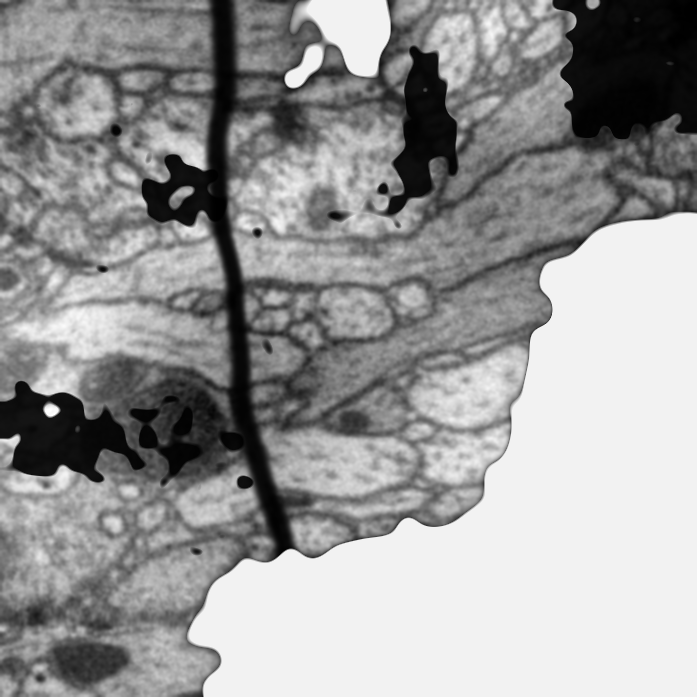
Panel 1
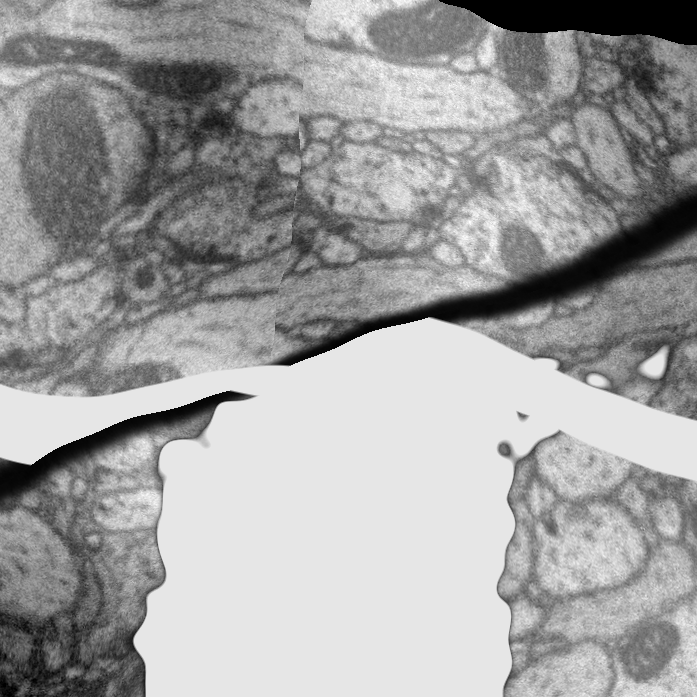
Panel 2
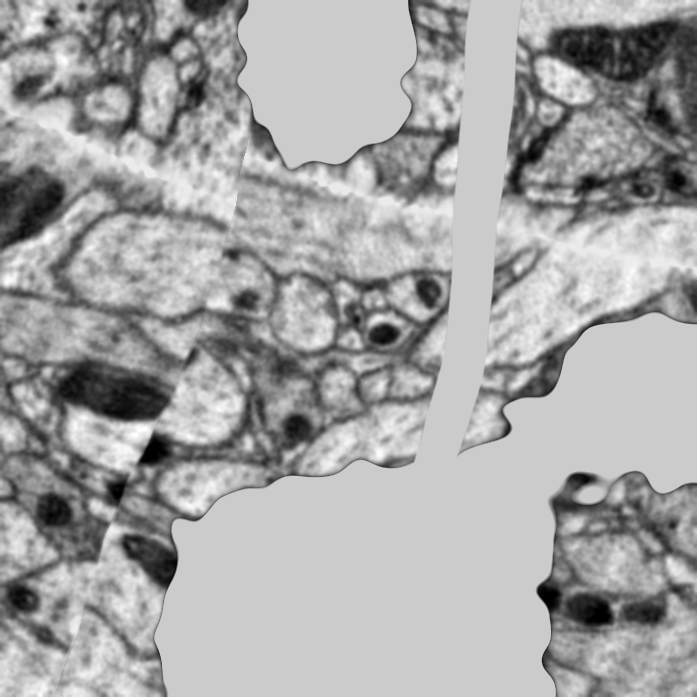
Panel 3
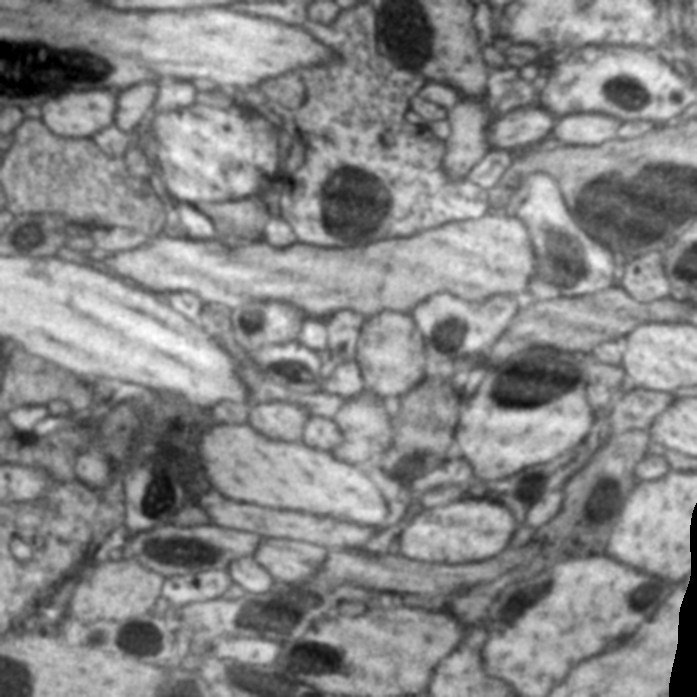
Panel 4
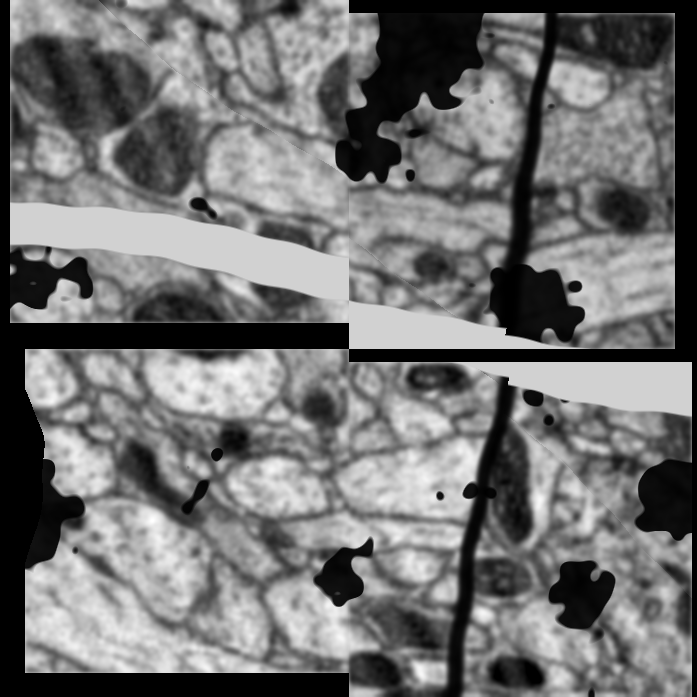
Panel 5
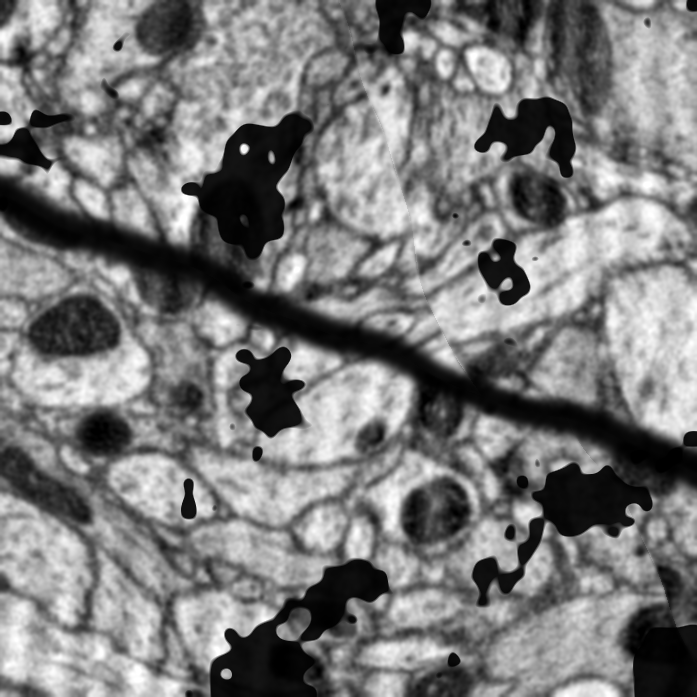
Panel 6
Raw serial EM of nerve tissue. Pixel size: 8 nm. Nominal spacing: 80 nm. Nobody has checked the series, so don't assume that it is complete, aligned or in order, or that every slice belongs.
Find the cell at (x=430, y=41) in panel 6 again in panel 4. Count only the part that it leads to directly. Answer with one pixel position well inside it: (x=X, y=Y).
(x=170, y=97)

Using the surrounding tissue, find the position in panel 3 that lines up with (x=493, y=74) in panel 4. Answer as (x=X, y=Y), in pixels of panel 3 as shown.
(x=143, y=36)

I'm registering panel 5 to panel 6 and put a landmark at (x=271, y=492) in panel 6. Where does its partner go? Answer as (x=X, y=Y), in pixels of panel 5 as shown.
(x=362, y=526)

